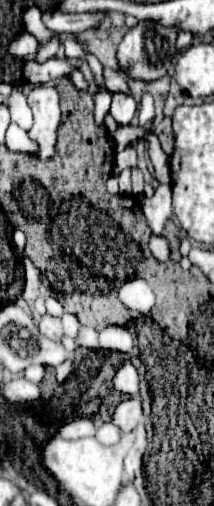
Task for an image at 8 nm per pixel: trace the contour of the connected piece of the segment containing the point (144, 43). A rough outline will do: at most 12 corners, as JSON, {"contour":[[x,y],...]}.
{"contour":[[139,22],[117,48],[129,80],[169,74],[177,30]]}

